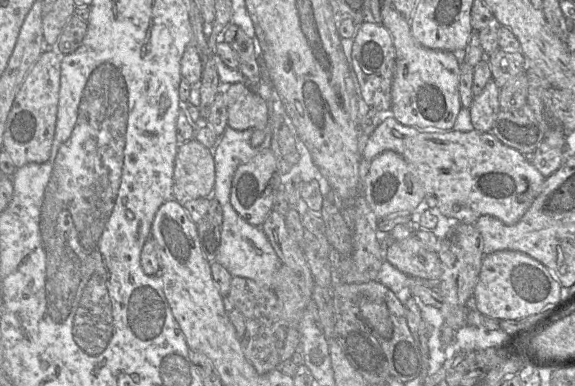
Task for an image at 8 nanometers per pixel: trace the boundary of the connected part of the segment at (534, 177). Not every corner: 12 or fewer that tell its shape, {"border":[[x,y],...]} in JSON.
{"border":[[387,116],[362,158],[414,168],[431,211],[516,224],[545,181],[491,132]]}

